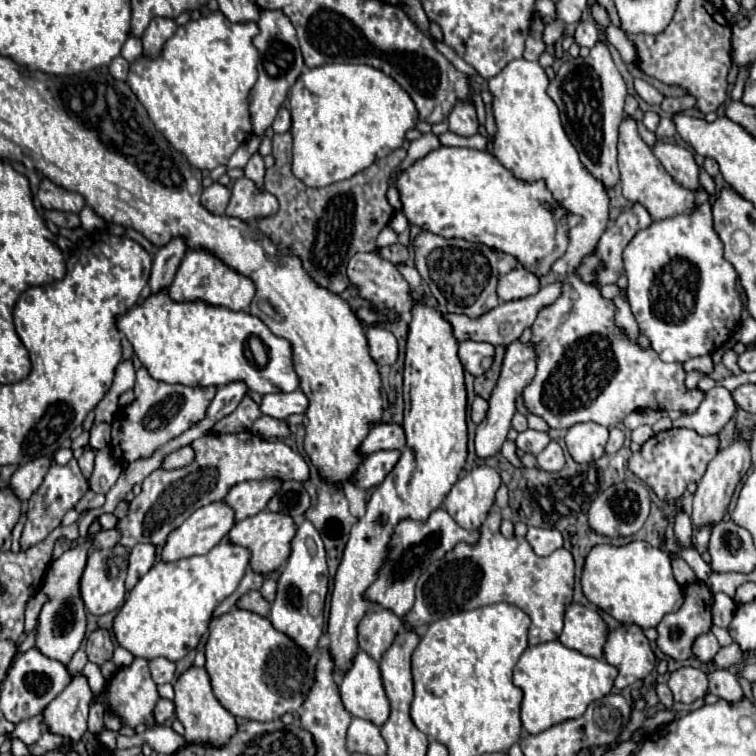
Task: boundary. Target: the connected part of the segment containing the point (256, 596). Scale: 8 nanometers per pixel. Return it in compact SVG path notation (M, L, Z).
M249 590L247 594L243 594L237 604L237 608L243 608L243 610L249 610L249 612L255 612L255 614L261 614L261 616L267 616L269 612L269 604L261 598L259 590Z

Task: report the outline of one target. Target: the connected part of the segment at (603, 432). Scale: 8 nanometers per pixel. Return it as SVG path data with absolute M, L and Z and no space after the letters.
M585 422L571 426L565 436L565 444L569 454L575 462L591 462L605 454L605 442L607 442L607 428L595 422Z

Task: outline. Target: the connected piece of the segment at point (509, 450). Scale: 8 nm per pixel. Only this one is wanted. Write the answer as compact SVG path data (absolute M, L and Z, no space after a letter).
M506 440L500 450L500 453L515 467L521 467L522 463L516 454L517 447L511 440Z

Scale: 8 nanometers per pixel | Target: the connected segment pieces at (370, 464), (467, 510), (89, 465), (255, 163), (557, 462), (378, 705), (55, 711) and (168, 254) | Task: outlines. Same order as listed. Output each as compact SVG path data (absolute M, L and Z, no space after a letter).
M377 450L373 454L367 454L355 474L355 484L363 490L369 490L369 488L381 484L383 478L397 464L399 456L401 456L399 450Z
M477 466L455 482L445 498L445 510L465 530L479 528L495 504L495 494L501 486L497 470Z
M85 452L81 458L79 458L79 468L81 468L81 472L83 472L83 476L89 480L89 476L91 476L91 472L93 472L93 456L95 456L95 452Z
M255 152L251 156L251 160L245 166L245 176L251 178L257 186L263 186L263 174L265 174L265 166L263 166L263 156L259 152Z
M551 440L551 444L541 454L537 454L537 464L545 472L559 472L565 466L565 456L561 446L555 440Z
M359 652L353 660L351 670L343 676L339 686L341 700L357 718L371 720L377 726L383 726L389 718L389 700L383 690L379 664L369 658L369 654Z
M83 674L75 676L73 682L43 710L43 726L51 734L79 740L87 732L91 696L93 694L87 684L87 678Z
M175 236L169 244L157 248L153 256L153 270L149 278L151 292L157 292L173 282L173 276L187 252L187 238Z

